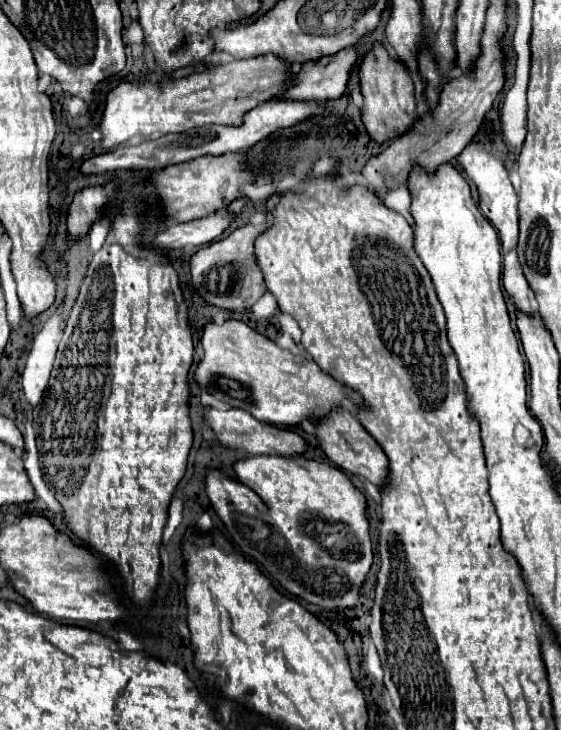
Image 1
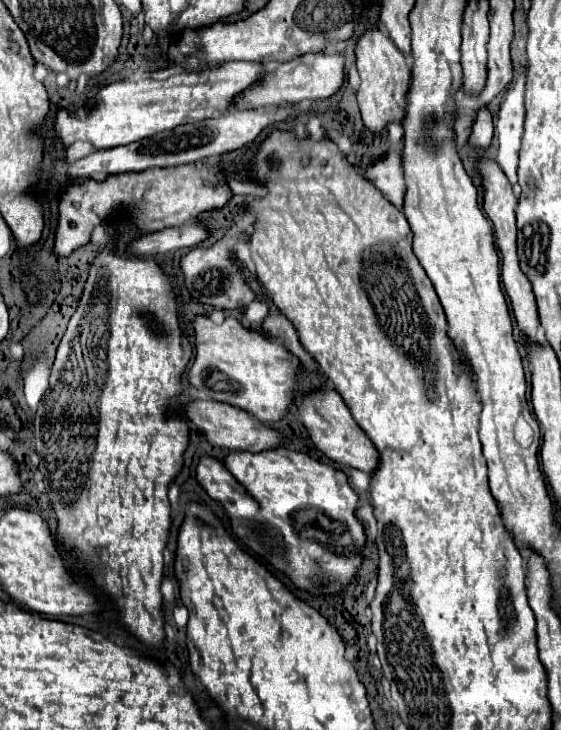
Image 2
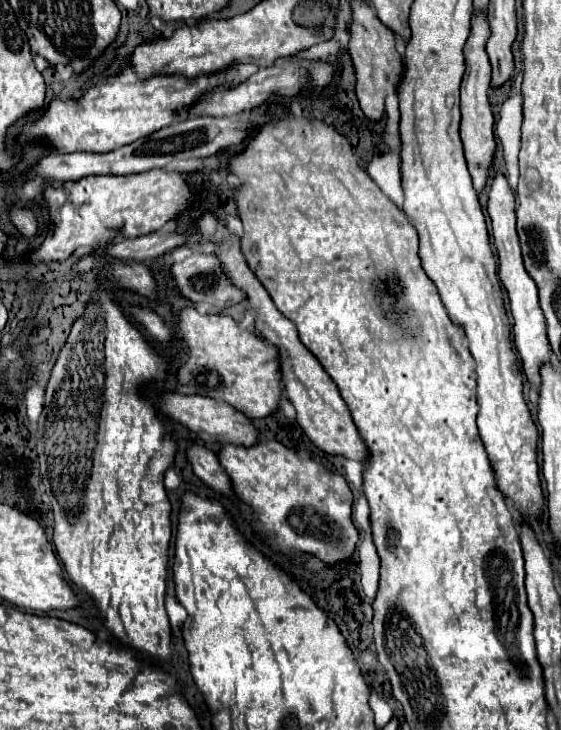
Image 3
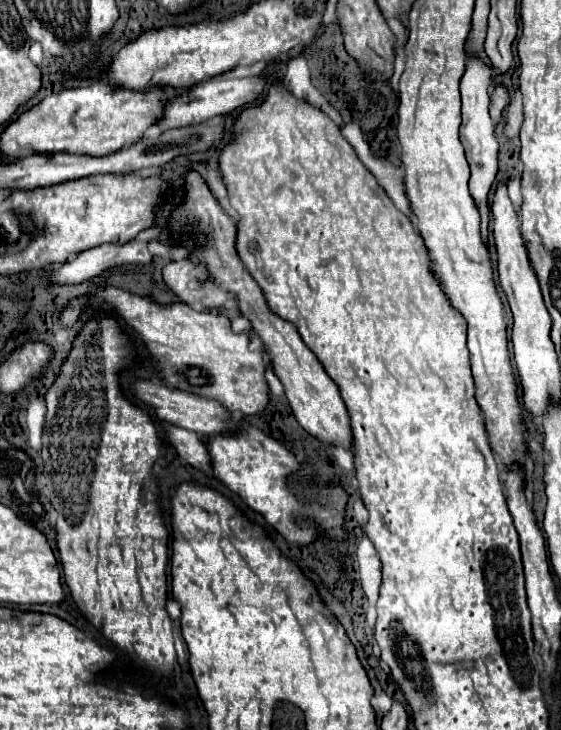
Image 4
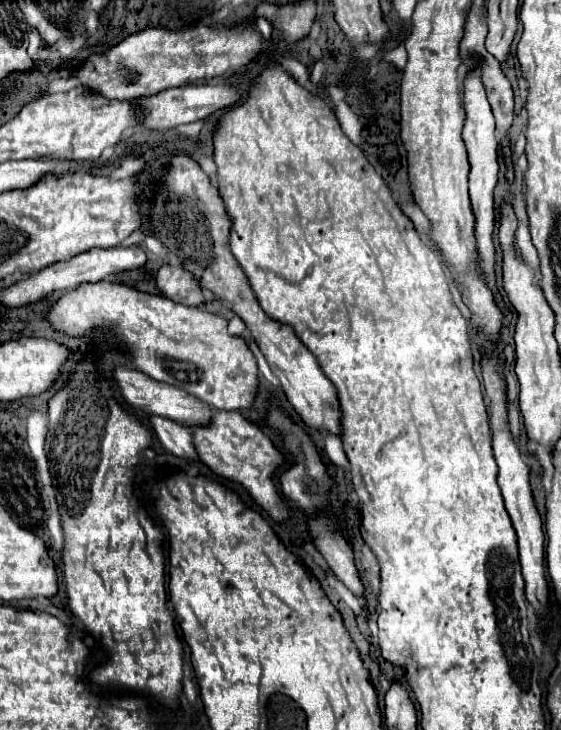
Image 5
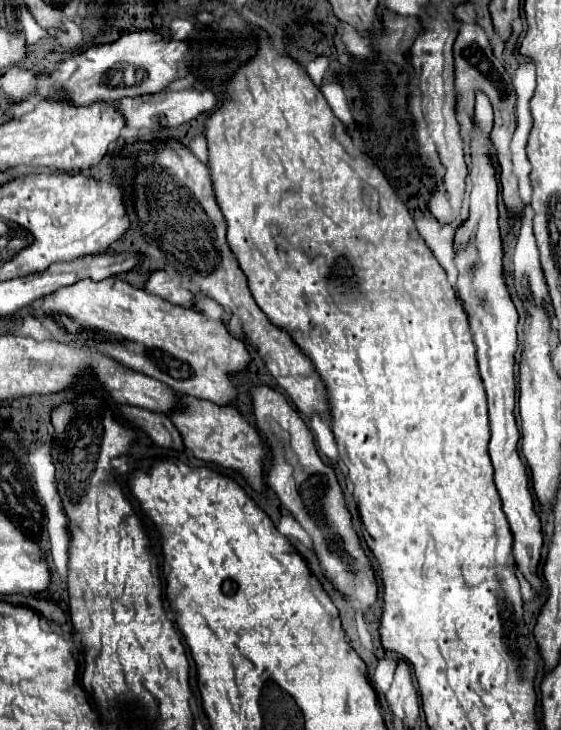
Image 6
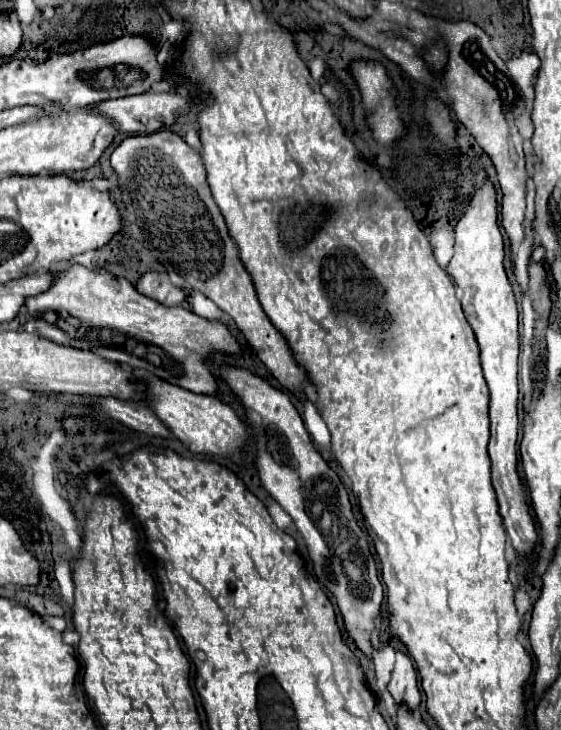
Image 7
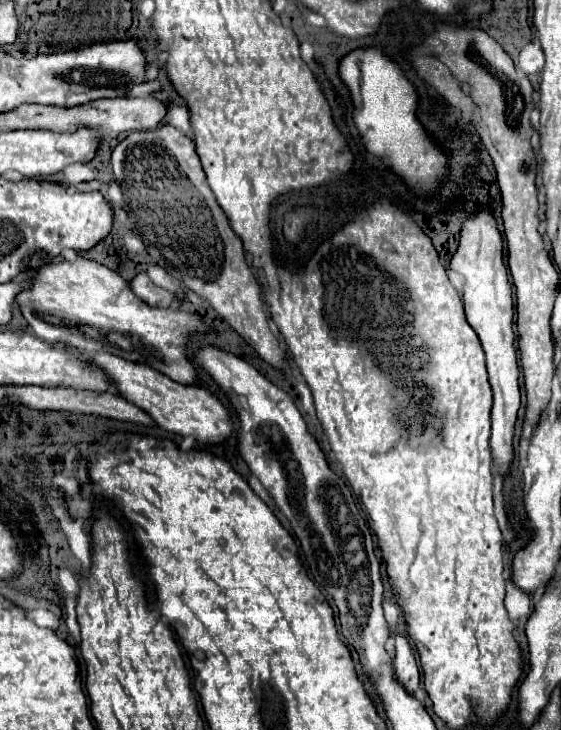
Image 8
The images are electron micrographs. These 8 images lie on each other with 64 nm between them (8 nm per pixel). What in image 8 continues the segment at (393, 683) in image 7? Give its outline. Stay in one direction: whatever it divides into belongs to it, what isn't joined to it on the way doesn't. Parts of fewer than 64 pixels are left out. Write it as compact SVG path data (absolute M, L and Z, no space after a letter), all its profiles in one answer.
M396 634L396 678L406 686L406 690L416 692L420 684L420 668L416 662L414 646L406 634Z

